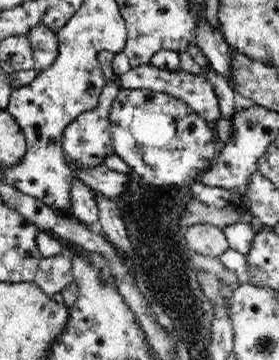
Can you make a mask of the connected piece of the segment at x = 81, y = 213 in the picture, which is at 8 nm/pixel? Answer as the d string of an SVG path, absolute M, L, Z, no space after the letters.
M73 178L69 208L71 208L73 216L77 218L77 222L87 228L91 228L95 222L99 222L99 206L93 196L93 190L85 182L81 182L81 178Z

